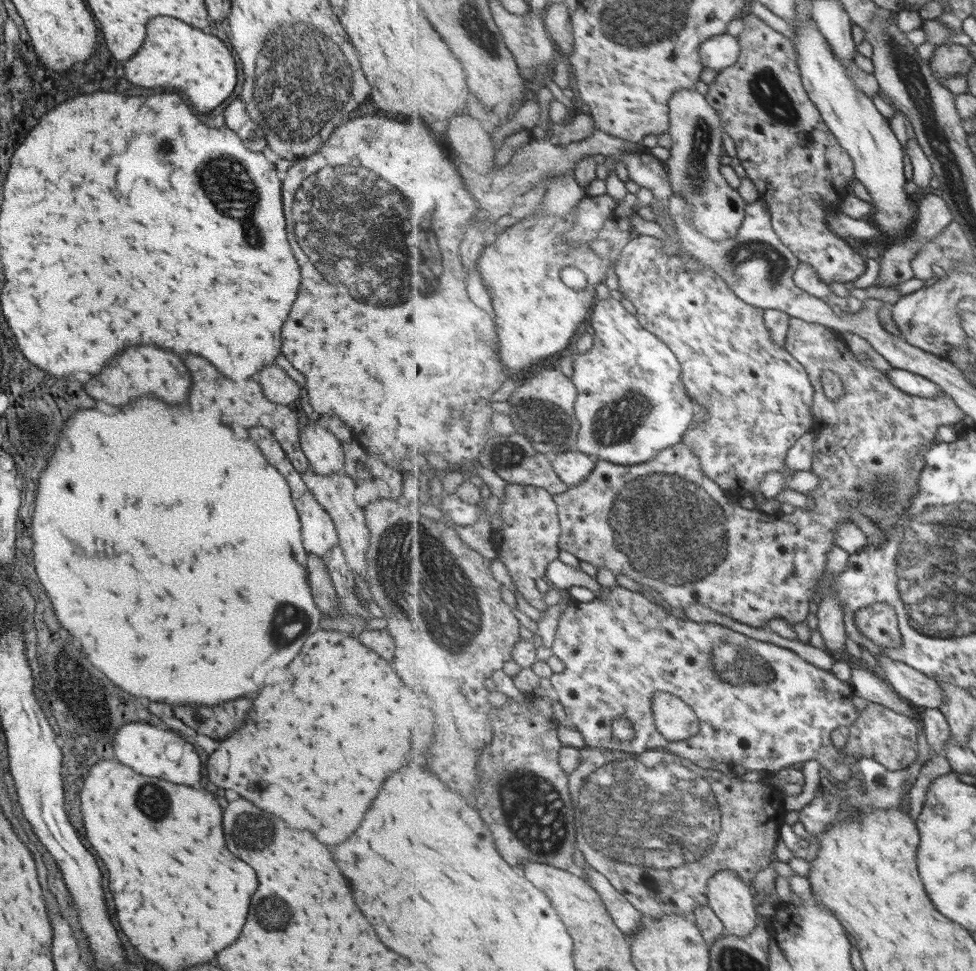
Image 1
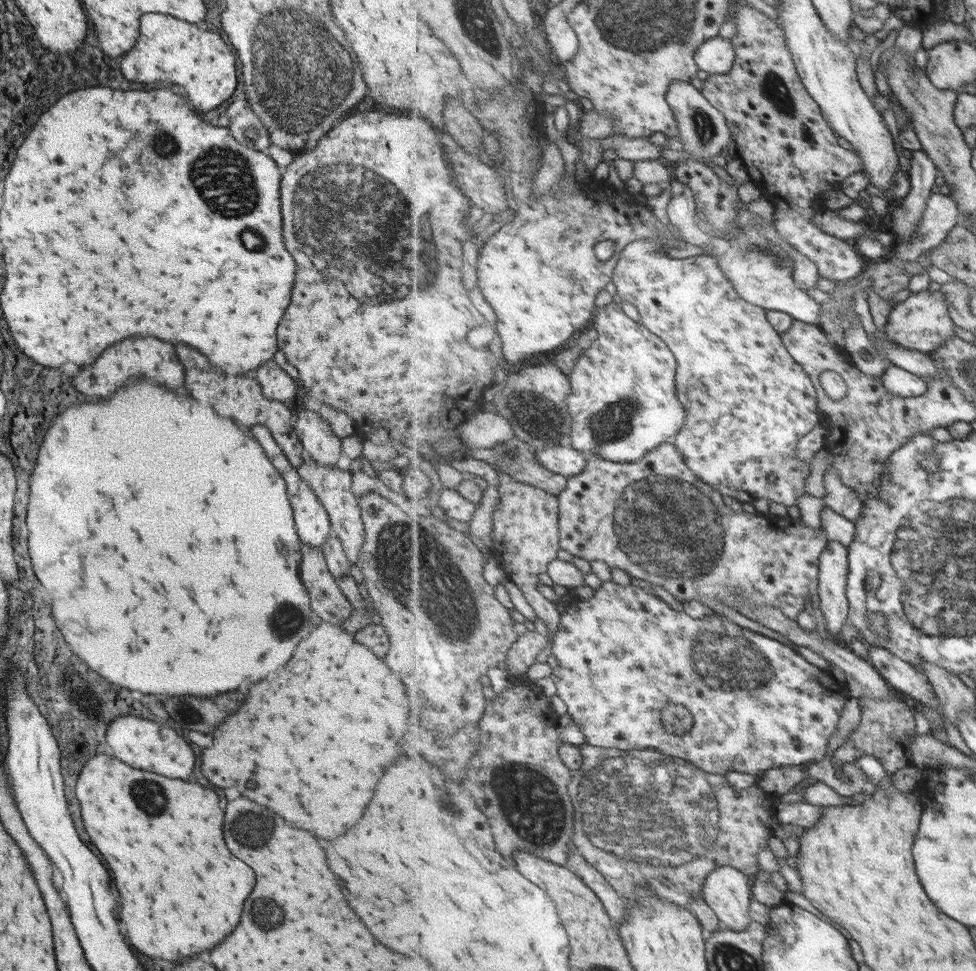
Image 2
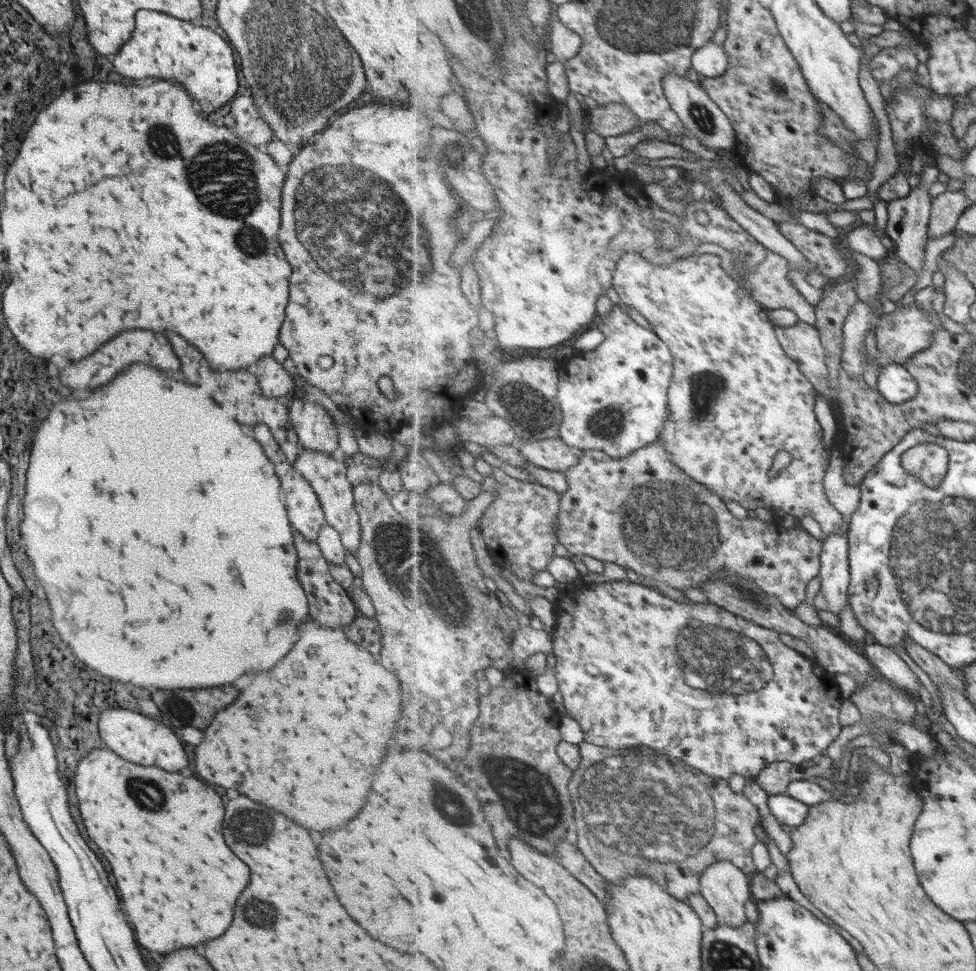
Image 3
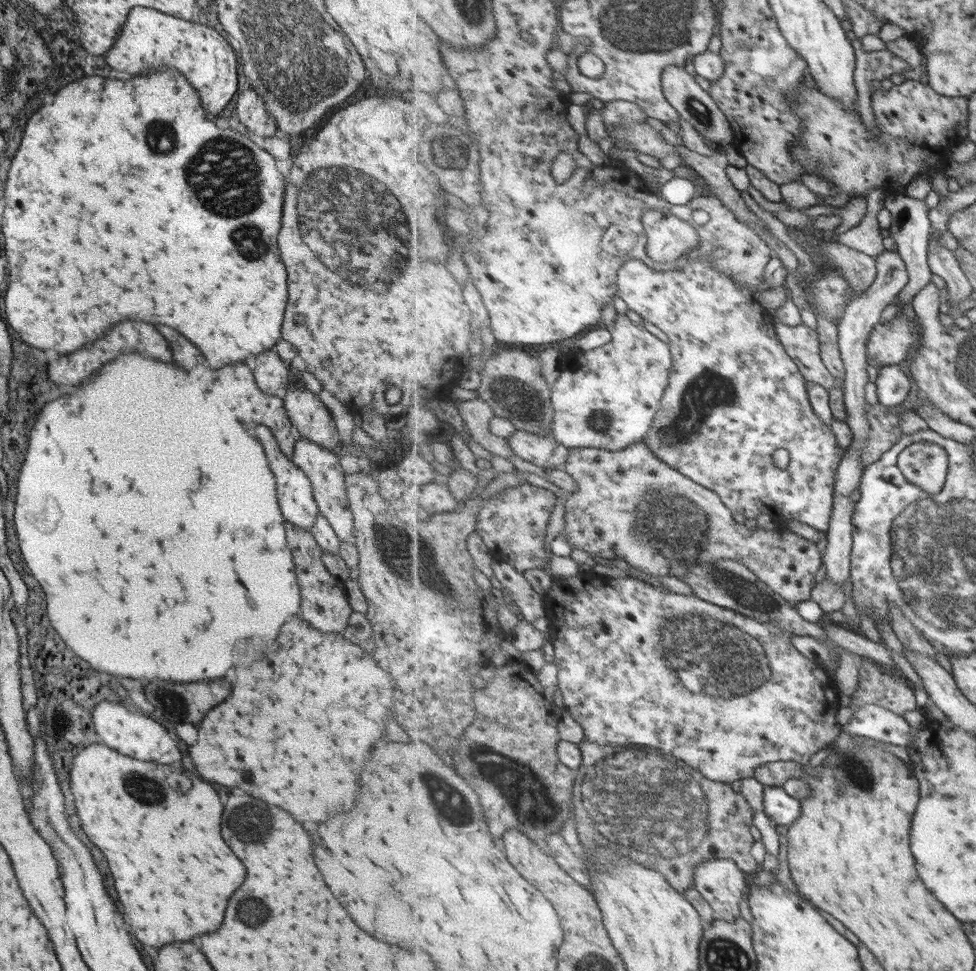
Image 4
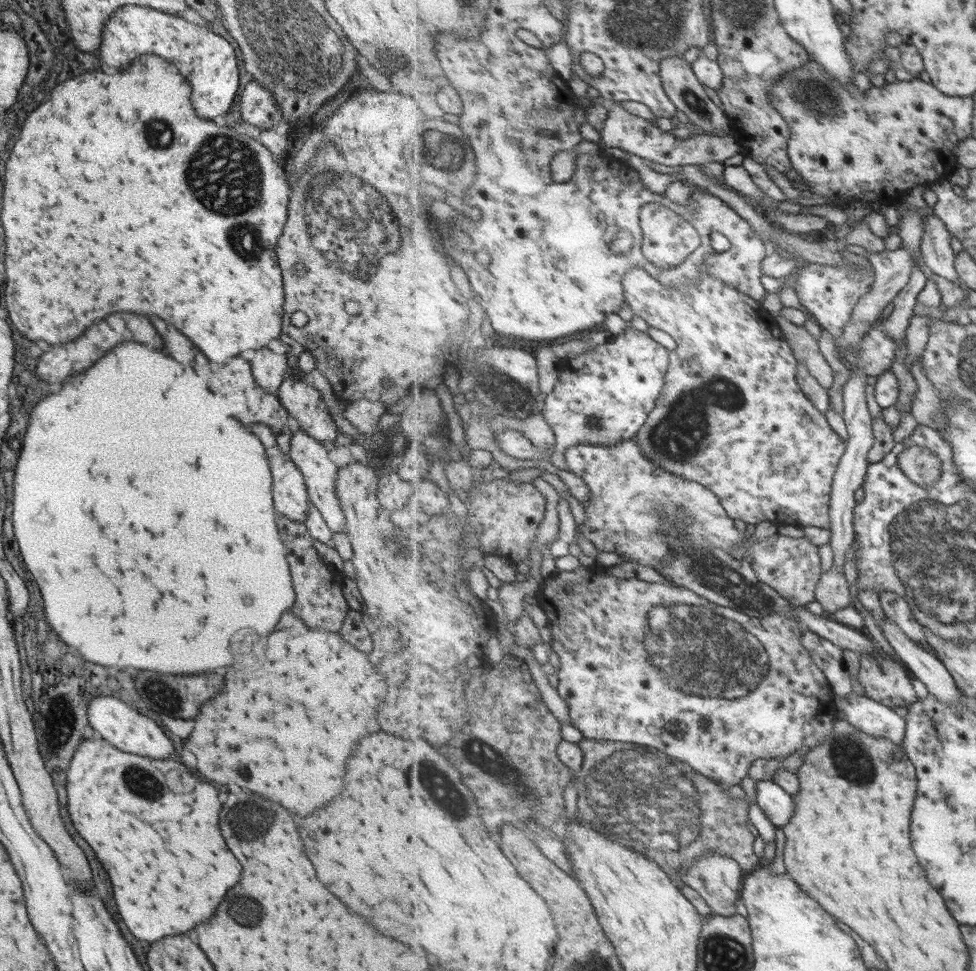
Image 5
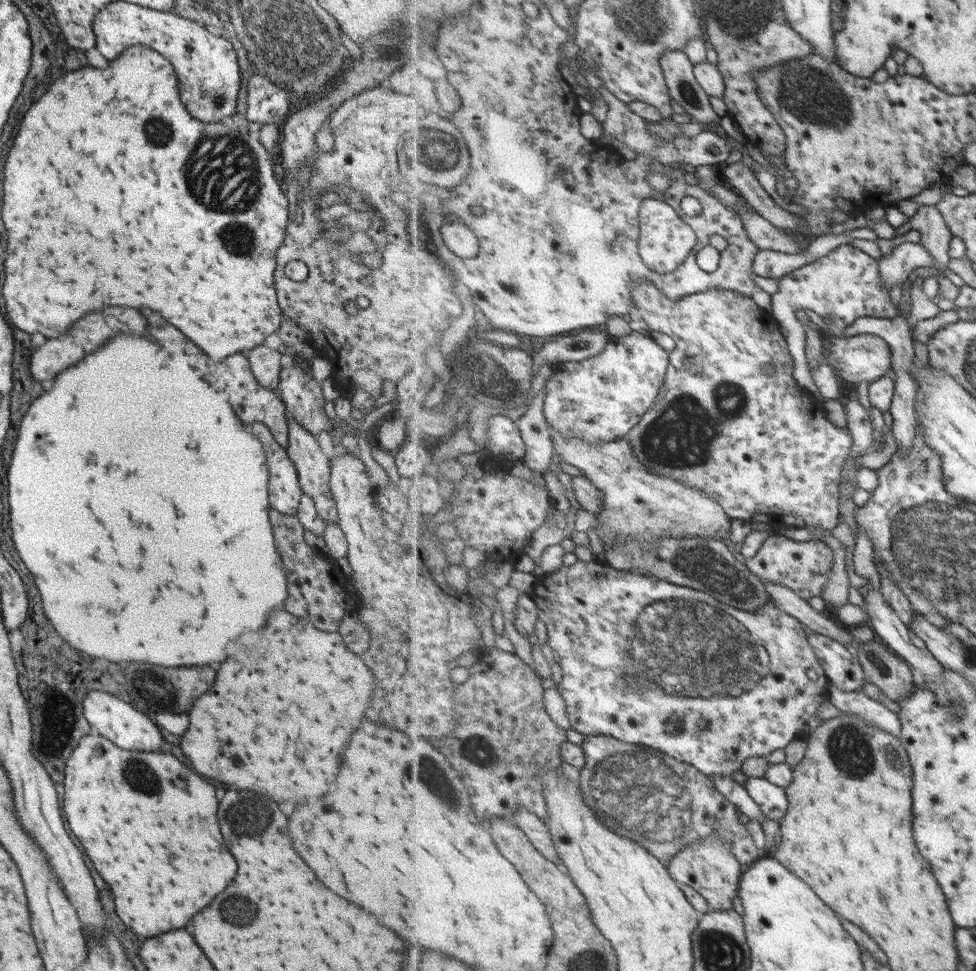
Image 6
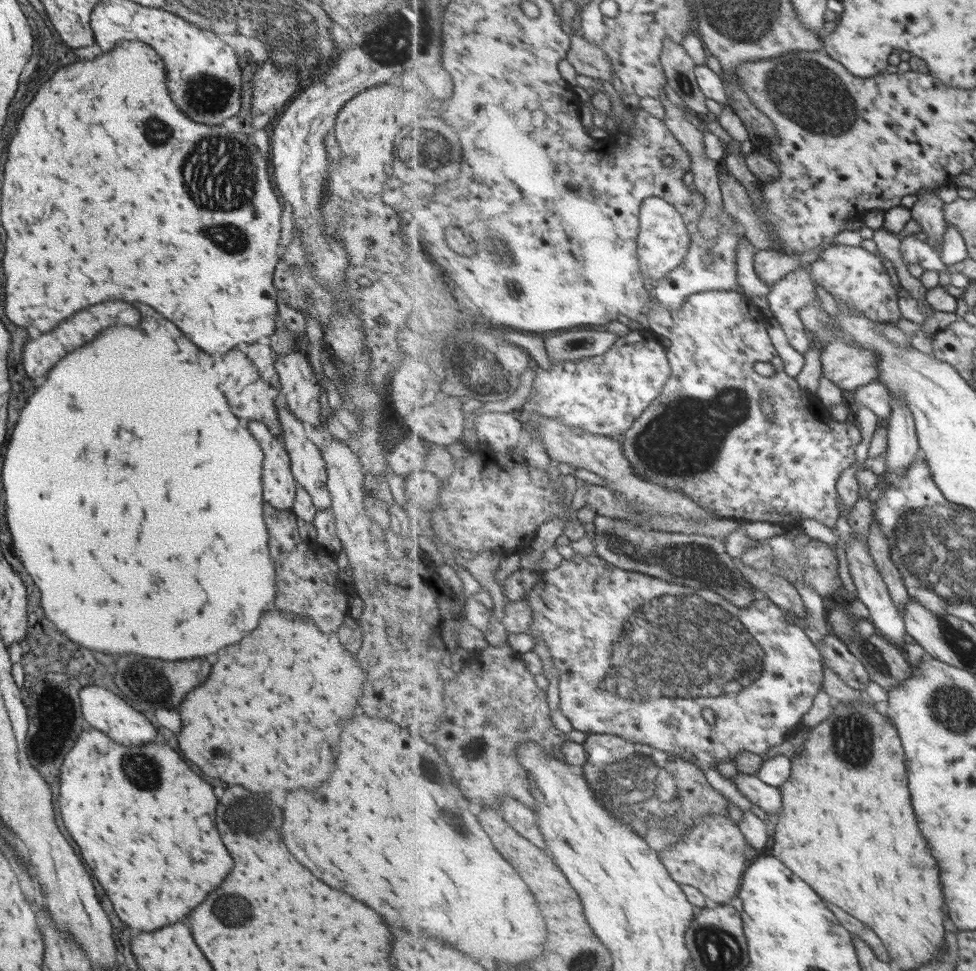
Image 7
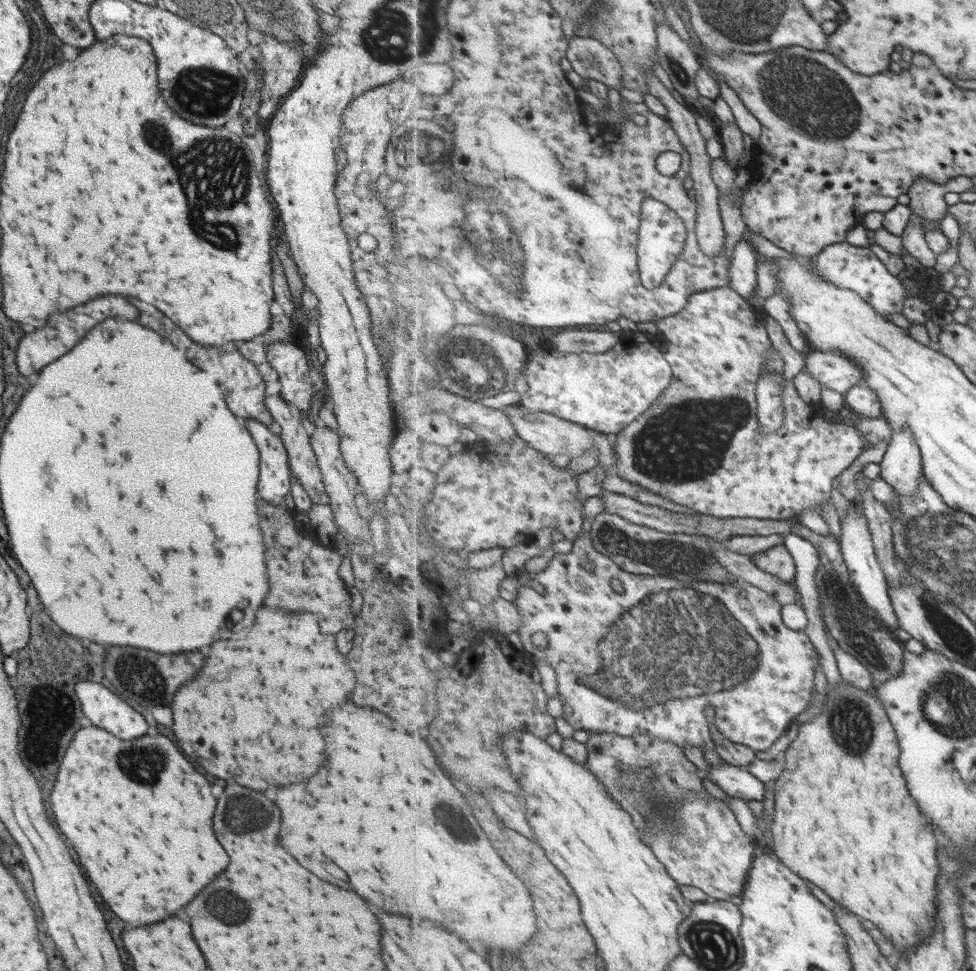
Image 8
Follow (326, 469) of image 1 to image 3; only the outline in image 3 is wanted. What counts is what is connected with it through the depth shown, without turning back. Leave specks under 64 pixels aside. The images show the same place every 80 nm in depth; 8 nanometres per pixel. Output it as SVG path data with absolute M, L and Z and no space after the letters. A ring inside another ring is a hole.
M293 398L288 408L288 419L303 449L330 456L338 447L336 425L321 405Z

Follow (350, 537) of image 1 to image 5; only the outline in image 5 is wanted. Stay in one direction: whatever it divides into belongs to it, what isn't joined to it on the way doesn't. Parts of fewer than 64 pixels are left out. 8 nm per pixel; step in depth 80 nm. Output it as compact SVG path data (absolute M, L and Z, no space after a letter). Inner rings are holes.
M297 427L291 428L291 438L288 442L289 448L287 457L297 467L302 474L303 482L306 486L307 496L310 503L317 509L317 512L325 521L329 533L344 532L346 529L346 518L339 506L339 499L334 491L335 475L338 467L333 462L333 458L327 457L327 451L318 440L307 436Z

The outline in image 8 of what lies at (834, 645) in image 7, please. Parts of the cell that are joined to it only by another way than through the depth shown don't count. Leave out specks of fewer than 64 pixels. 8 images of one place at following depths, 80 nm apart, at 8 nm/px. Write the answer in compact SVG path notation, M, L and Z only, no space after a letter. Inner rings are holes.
M831 639L838 667L845 682L851 682L853 686L865 690L877 686L873 674L860 660L849 654L839 643Z

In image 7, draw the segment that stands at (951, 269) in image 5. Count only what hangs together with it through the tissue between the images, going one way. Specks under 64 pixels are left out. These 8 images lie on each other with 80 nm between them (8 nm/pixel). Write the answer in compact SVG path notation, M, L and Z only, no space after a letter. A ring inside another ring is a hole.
M922 188L918 190L916 203L912 206L912 218L921 226L927 235L926 241L937 252L941 249L943 234L947 234L948 224L945 222L943 206L945 202L937 196L937 189Z

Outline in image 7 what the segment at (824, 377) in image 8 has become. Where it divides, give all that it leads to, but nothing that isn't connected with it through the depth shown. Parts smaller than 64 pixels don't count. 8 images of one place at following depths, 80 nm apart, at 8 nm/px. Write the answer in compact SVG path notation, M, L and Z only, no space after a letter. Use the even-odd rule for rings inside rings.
M835 339L828 345L822 347L819 355L822 374L836 382L843 390L856 390L862 386L869 385L877 380L879 376L877 351L869 351L859 343Z

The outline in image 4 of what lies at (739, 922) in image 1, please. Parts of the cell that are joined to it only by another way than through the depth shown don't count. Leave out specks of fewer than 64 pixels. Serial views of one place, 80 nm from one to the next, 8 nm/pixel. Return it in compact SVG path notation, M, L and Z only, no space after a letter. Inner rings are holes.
M713 859L696 866L694 886L710 902L717 917L727 922L741 916L739 902L750 893L741 869L733 859Z

